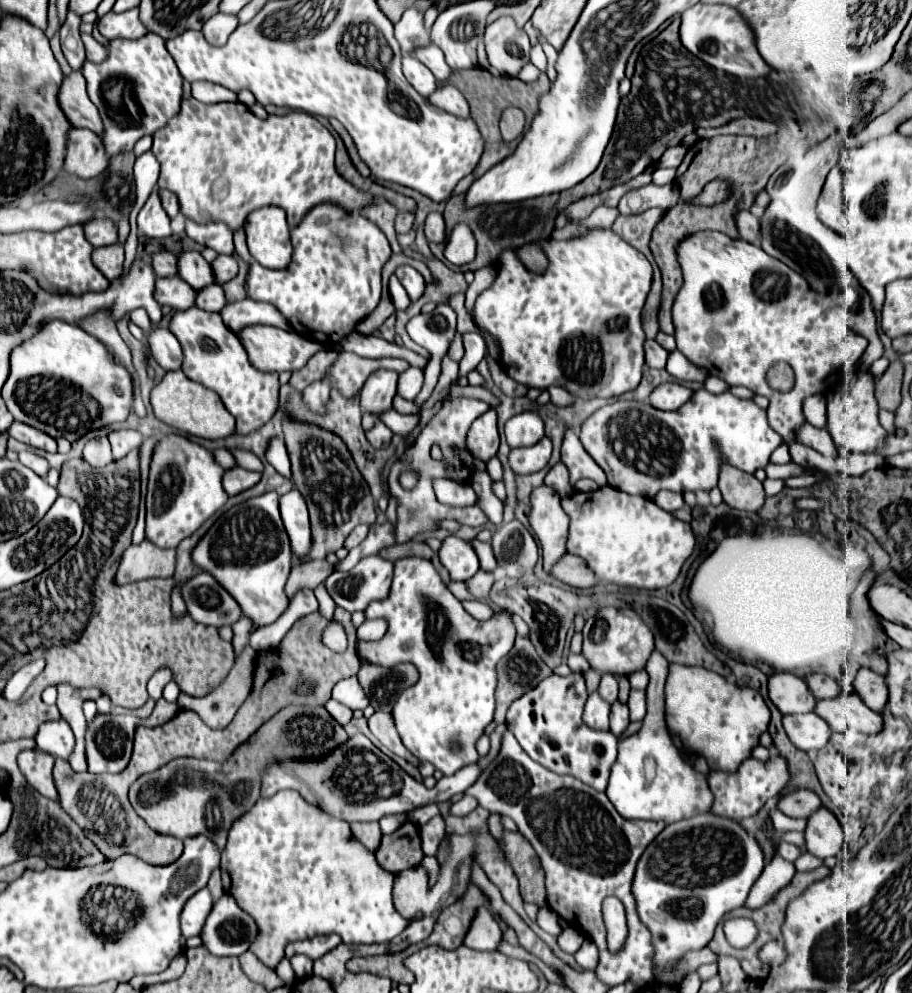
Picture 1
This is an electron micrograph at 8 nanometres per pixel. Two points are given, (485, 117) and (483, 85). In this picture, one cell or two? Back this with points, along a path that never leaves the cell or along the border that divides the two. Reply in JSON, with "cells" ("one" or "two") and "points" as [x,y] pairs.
{"cells":"one","points":[[485,102]]}

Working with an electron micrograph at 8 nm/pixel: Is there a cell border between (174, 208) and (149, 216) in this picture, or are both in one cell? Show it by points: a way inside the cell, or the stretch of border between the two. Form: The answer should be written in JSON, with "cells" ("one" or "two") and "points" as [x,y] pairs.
{"cells":"two","points":[[158,190],[162,206],[164,207],[164,210],[166,210],[168,216],[170,216],[171,219]]}

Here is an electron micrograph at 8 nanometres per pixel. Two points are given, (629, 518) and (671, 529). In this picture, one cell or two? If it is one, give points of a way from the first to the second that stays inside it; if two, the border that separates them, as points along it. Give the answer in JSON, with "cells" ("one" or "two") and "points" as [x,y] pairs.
{"cells":"one","points":[[650,527]]}

